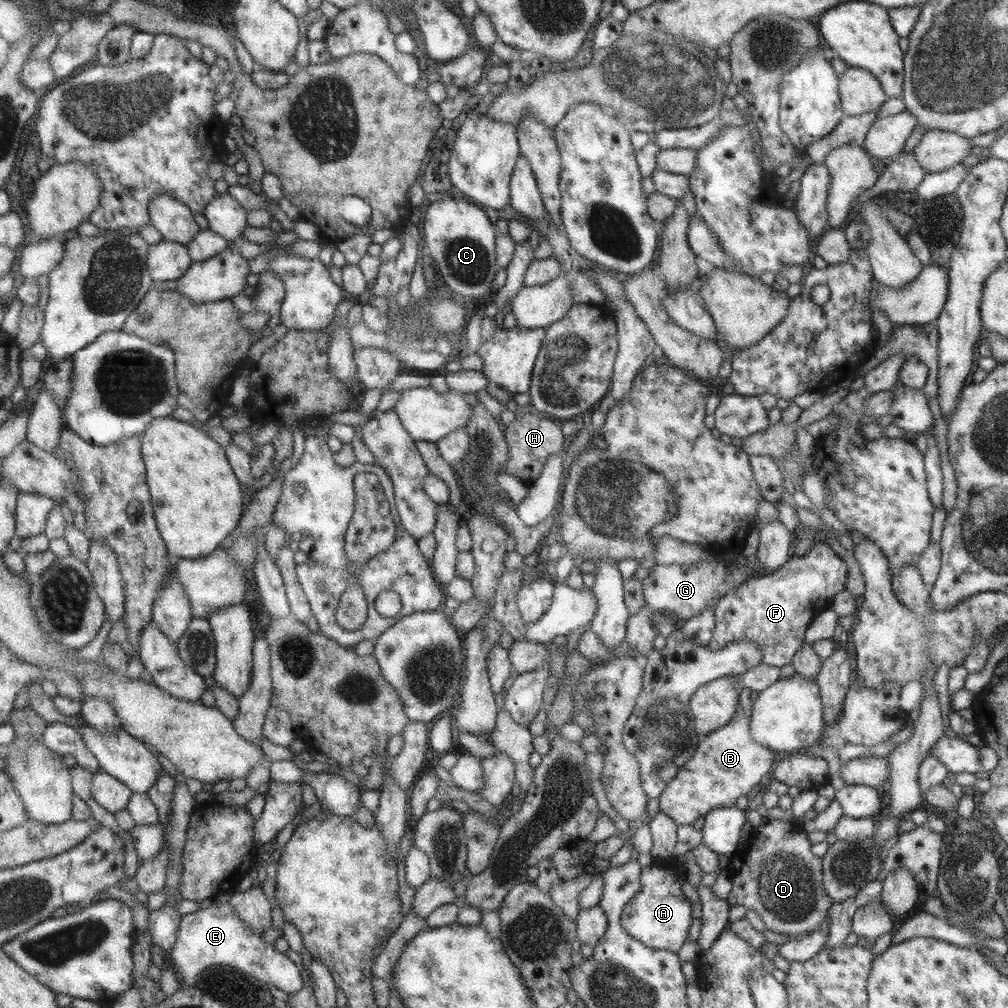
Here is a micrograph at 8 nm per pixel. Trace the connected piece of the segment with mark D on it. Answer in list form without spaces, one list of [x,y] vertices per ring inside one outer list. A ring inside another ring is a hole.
[[[765,818],[753,831],[754,835],[748,839],[749,850],[743,854],[744,864],[739,872],[730,879],[731,891],[726,898],[727,904],[731,907],[739,905],[745,910],[756,912],[765,924],[765,929],[791,938],[819,929],[821,924],[827,920],[827,912],[833,901],[825,895],[823,889],[821,858],[809,851],[811,846],[807,841],[809,837],[803,832],[801,824]]]

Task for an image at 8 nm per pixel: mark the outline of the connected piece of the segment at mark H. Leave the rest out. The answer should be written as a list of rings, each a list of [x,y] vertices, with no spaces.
[[[525,412],[515,416],[515,420],[508,426],[501,426],[503,438],[505,438],[507,444],[507,452],[509,452],[505,467],[501,472],[512,474],[531,484],[541,474],[543,464],[547,462],[549,456],[553,456],[553,454],[561,456],[565,452],[568,439],[561,433],[561,422],[560,420],[535,416]]]

